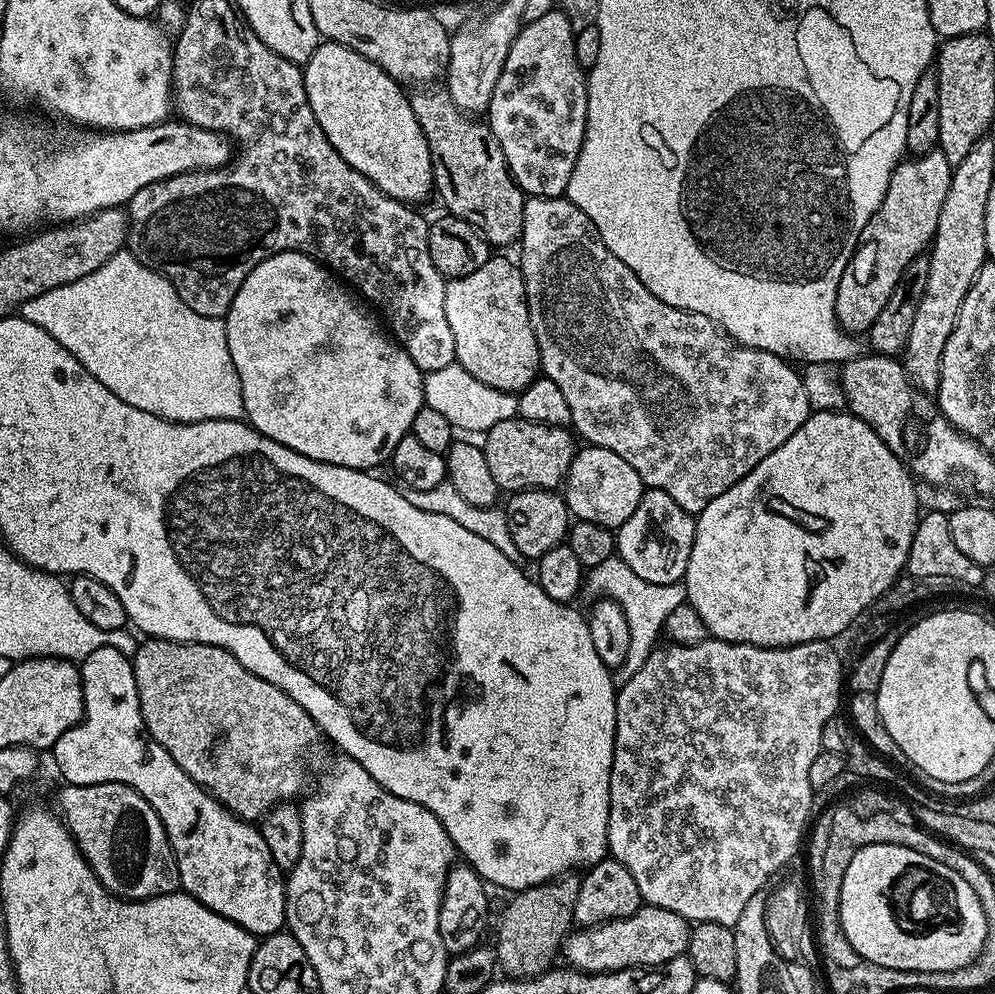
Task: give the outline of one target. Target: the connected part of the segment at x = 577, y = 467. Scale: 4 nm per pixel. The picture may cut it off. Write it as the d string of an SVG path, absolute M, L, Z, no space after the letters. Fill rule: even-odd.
M591 446L581 447L577 451L562 485L562 495L568 503L568 511L576 520L598 522L598 526L613 530L623 529L626 518L638 510L638 502L645 491L646 486L642 478L638 478L638 470L634 470L626 458L618 458L614 450Z

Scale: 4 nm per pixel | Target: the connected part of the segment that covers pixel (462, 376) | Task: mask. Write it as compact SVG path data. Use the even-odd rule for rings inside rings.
M458 363L425 373L423 394L425 407L441 412L457 431L466 430L482 434L500 421L513 419L517 412L515 393L494 390L493 387L478 382Z

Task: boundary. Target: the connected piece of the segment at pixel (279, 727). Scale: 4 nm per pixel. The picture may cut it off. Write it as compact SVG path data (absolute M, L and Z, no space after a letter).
M144 638L137 643L136 652L130 659L136 683L136 703L144 719L144 729L223 808L229 808L242 820L256 822L275 804L295 801L295 796L305 791L304 759L322 733L310 714L306 714L290 694L258 678L258 674L250 674L250 670L225 648L209 644Z

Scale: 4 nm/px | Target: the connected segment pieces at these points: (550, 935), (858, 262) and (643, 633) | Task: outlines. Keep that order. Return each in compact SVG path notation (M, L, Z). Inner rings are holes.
M565 874L555 880L547 880L538 886L524 888L511 897L512 901L504 908L500 916L500 925L496 928L496 963L508 978L531 978L540 976L553 967L552 959L561 951L564 937L568 935L574 924L574 902L578 902L580 876Z
M933 150L913 155L911 158L901 159L896 165L894 174L890 178L890 186L870 222L862 230L856 243L854 254L838 282L836 295L836 322L849 334L864 334L882 314L882 306L886 306L890 294L894 294L894 286L898 286L898 278L902 278L902 270L914 262L914 258L925 255L938 230L938 214L942 214L942 202L946 202L946 190L950 190L950 178L954 165L941 152Z
M613 554L606 558L598 566L594 566L587 573L586 588L600 598L607 598L618 602L622 606L622 614L626 614L626 622L630 622L630 650L626 653L626 662L622 662L619 668L615 669L614 676L617 681L623 682L634 678L638 670L652 656L653 648L657 647L661 639L666 618L678 606L686 603L686 593L683 583L659 584L658 582L646 582L646 578L638 578L630 566L621 560L619 555Z

